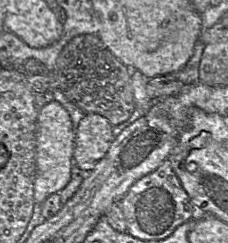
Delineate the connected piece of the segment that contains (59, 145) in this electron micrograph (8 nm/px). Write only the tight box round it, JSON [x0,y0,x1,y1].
[34,101,74,204]

